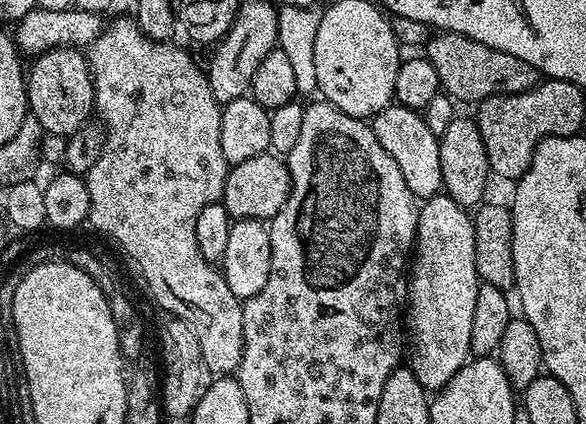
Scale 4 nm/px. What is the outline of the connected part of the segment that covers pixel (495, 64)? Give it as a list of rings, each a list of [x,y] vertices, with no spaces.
[[[433,33],[427,39],[427,46],[426,57],[434,64],[434,72],[438,72],[443,93],[452,95],[460,104],[479,104],[490,96],[533,90],[542,78],[534,64],[526,64],[526,60],[518,60],[518,56],[510,56],[510,52],[498,52],[498,48],[490,48],[461,34]]]

